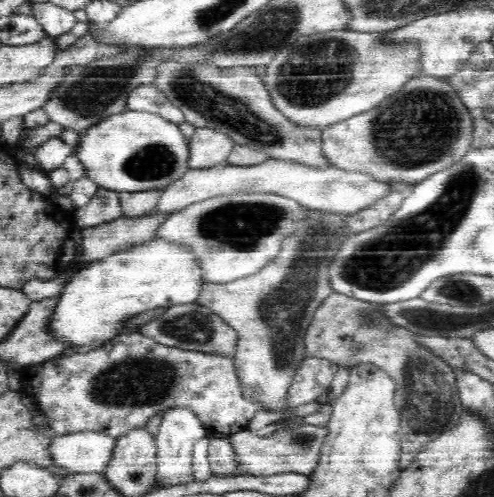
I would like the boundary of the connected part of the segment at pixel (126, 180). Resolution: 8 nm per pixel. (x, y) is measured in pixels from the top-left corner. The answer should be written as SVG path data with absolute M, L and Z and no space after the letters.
M126 110L108 117L88 132L80 133L74 152L88 180L118 192L166 189L190 170L189 140L178 129L178 124L146 111Z

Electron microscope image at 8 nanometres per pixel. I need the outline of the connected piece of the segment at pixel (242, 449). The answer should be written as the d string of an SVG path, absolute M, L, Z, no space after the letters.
M304 423L286 432L274 432L270 437L256 435L253 427L228 437L236 455L237 470L242 476L272 476L281 472L299 472L312 476L326 435L326 426L319 427Z

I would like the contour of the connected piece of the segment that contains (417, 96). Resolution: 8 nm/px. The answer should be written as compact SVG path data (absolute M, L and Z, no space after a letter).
M422 74L412 78L386 100L366 112L325 127L321 134L321 152L325 160L346 172L361 172L380 182L415 184L454 166L471 149L474 114L461 104L448 81Z

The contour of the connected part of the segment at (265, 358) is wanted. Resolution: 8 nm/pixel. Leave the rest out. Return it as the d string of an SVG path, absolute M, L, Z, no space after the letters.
M309 210L308 220L302 222L296 237L285 241L285 249L281 256L271 262L259 273L243 276L233 282L225 284L204 283L203 289L197 298L196 304L204 306L212 313L220 316L238 333L236 352L233 356L233 364L236 365L236 375L241 386L241 393L250 401L256 401L257 406L263 412L290 412L292 406L288 403L291 386L295 384L298 368L308 358L304 342L307 329L310 328L316 311L323 305L333 287L328 282L328 266L332 258L342 246L350 228L346 227L346 215L342 213L330 213L318 210Z

